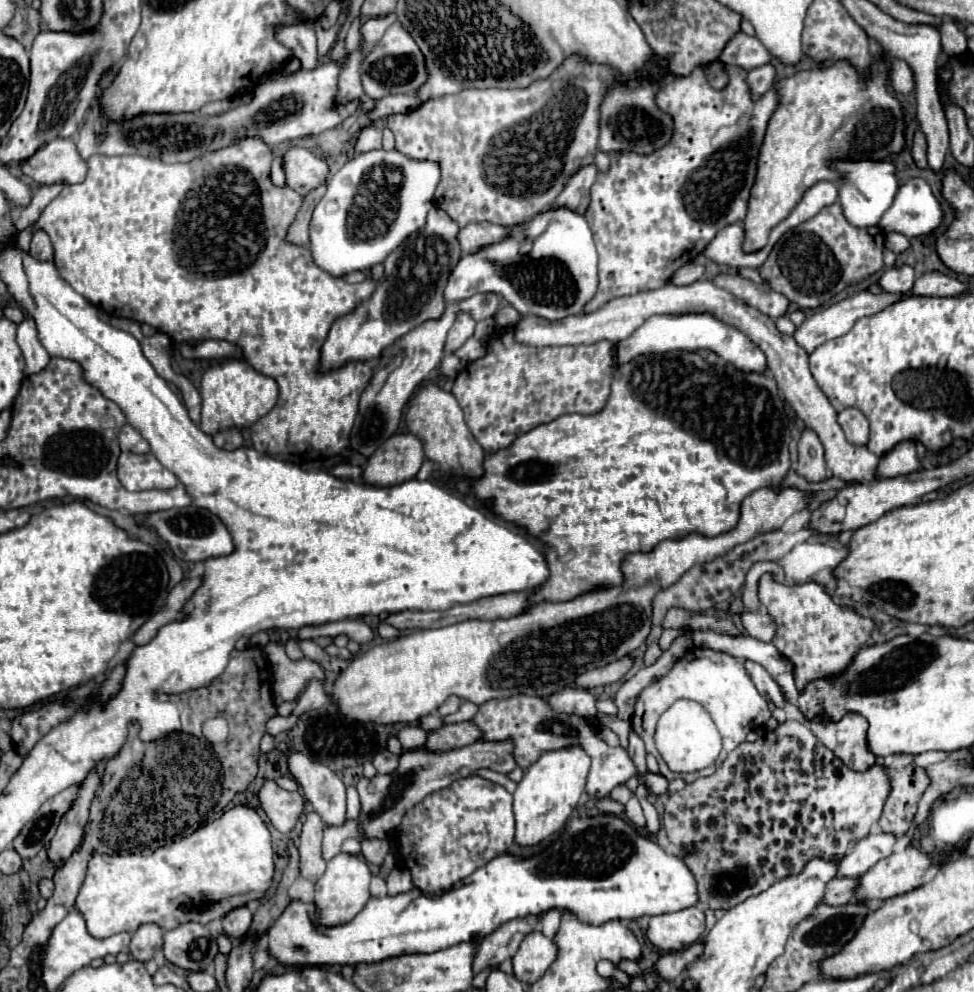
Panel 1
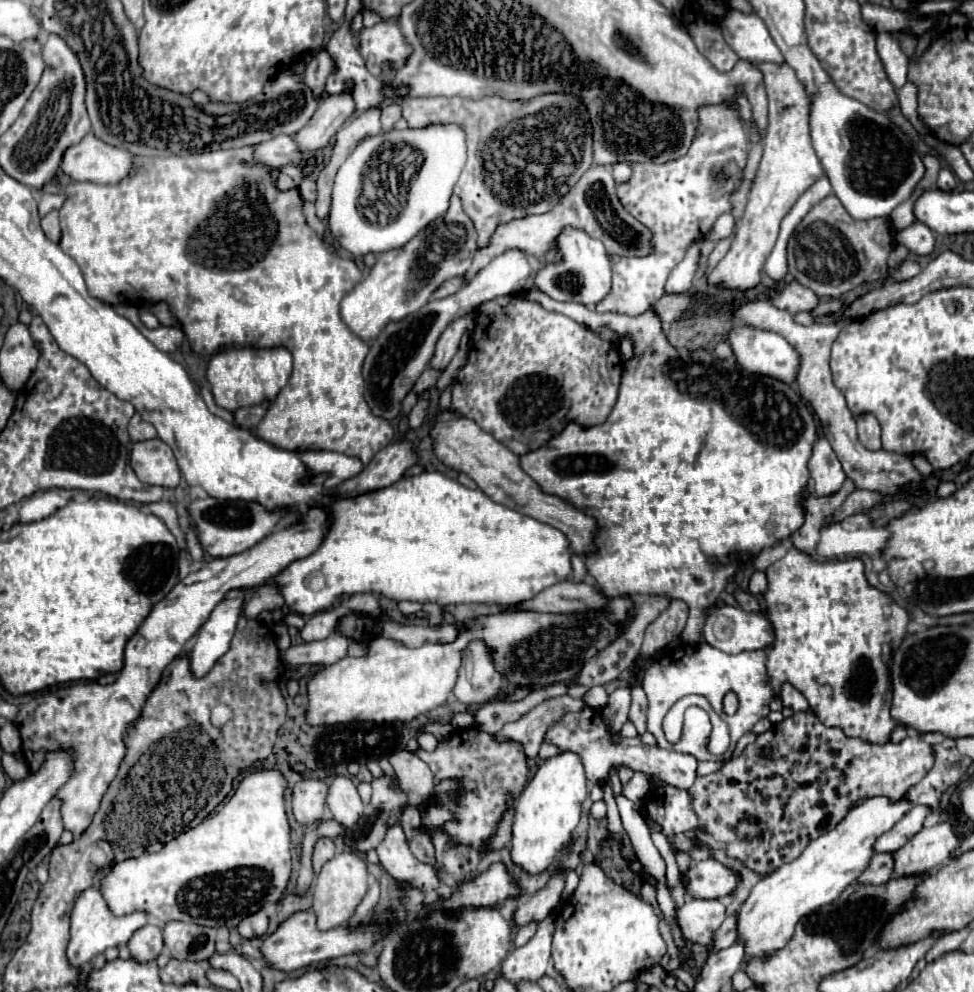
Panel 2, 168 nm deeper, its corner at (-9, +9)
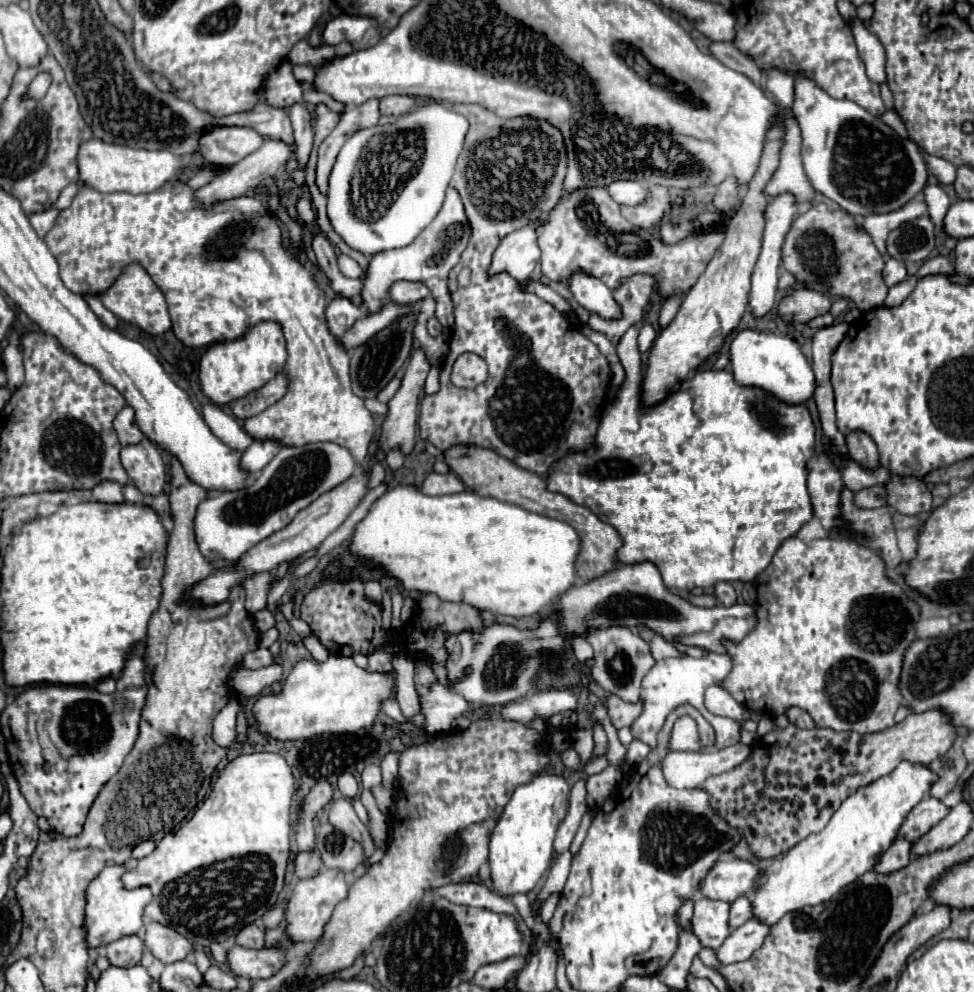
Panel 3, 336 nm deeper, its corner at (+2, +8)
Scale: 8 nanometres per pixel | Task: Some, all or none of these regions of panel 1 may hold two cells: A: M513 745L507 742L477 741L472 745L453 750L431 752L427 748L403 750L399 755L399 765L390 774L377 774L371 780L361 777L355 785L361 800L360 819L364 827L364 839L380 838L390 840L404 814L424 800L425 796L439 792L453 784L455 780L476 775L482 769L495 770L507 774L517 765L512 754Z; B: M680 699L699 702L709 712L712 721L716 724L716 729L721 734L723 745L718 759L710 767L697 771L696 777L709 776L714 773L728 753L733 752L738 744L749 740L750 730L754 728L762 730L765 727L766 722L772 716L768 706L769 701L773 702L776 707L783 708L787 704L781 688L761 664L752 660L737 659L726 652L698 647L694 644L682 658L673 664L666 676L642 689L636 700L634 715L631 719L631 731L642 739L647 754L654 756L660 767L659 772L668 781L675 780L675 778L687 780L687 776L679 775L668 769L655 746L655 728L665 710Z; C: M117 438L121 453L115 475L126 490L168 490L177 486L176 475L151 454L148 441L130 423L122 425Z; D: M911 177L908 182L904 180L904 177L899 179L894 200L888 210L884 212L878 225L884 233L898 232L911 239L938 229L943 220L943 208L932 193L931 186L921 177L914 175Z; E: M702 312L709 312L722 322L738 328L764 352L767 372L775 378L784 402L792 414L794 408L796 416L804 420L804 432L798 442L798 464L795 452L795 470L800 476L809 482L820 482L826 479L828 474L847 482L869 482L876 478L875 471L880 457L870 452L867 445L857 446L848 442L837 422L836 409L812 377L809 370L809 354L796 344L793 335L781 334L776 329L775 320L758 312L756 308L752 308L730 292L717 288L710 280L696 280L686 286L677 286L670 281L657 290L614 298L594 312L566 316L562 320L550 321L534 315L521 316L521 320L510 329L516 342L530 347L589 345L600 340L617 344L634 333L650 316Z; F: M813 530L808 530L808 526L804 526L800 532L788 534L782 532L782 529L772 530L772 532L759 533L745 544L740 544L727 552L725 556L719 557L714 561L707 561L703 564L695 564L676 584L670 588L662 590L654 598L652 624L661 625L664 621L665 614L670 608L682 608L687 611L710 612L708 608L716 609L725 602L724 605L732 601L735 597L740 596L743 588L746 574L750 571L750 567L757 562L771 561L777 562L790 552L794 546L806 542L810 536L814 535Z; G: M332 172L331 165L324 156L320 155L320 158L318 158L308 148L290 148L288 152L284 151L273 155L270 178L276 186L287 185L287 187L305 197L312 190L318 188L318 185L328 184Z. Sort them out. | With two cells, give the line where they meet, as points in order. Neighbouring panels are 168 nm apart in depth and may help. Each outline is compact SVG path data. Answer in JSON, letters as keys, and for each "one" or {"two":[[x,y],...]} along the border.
{"A":"one","B":{"two":[[742,660],[742,666],[753,685],[768,701]]},"C":{"two":[[121,452],[136,453],[150,453]]},"D":"one","E":{"two":[[804,427],[809,427],[817,435],[824,450],[824,461],[828,473]]},"F":"one","G":{"two":[[282,153],[282,170],[285,173],[285,184]]}}

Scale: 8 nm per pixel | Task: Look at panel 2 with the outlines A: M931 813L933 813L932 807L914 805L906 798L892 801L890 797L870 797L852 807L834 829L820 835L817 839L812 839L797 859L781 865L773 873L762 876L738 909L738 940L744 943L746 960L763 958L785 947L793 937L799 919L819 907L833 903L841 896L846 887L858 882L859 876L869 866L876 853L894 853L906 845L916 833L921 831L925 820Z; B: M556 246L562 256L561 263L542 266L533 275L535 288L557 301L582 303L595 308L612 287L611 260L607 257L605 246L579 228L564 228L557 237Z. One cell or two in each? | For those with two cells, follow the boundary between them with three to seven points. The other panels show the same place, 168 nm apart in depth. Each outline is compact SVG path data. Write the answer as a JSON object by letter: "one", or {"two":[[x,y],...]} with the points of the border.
{"A":{"two":[[914,805],[887,832],[875,841],[873,849],[876,852]]},"B":"one"}

